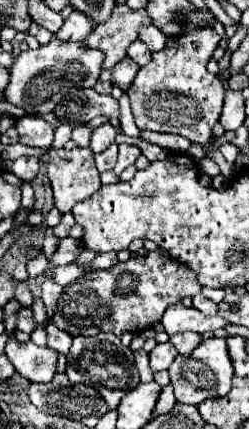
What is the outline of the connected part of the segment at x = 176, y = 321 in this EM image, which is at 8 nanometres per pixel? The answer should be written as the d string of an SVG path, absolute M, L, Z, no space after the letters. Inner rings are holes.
M175 304L175 306L167 308L167 312L163 314L161 324L163 324L163 328L169 336L173 336L177 332L185 332L185 330L203 334L203 332L213 332L217 328L229 326L227 320L223 320L221 316L211 316L209 318L195 308L185 308L183 304Z

